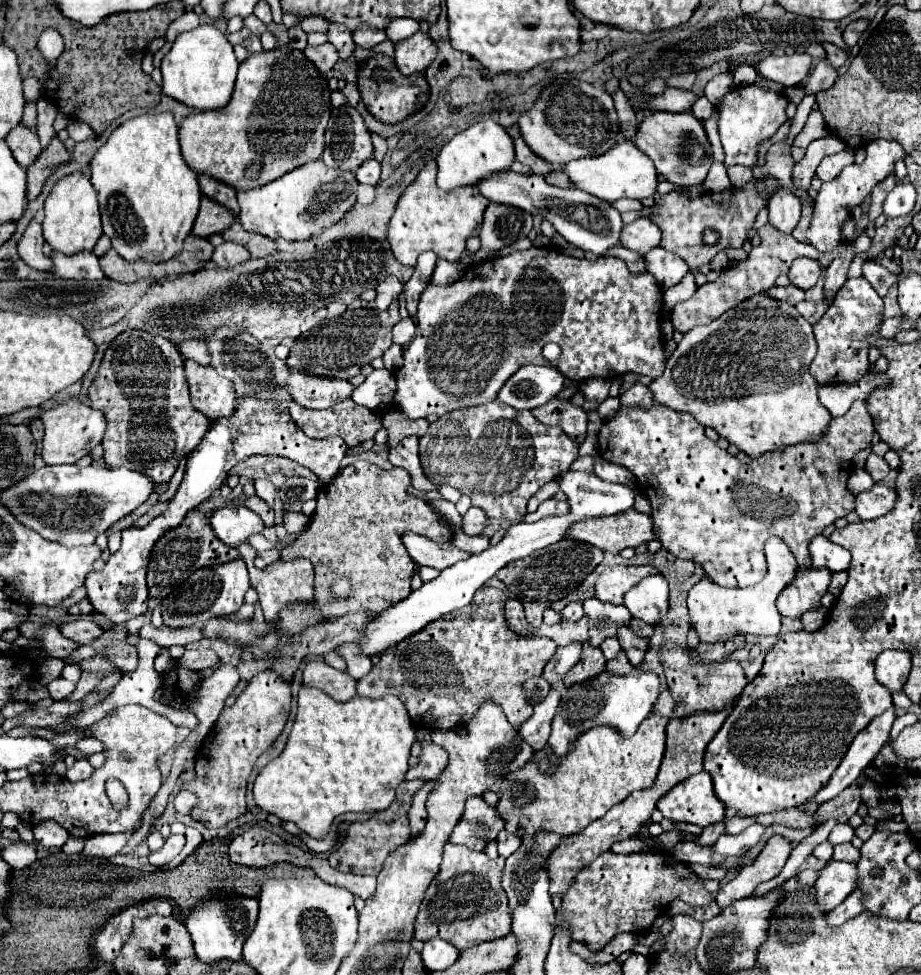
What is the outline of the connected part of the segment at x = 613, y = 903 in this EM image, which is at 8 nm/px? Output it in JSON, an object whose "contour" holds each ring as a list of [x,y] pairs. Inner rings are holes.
{"contour":[[[604,852],[600,854],[590,866],[582,868],[576,878],[572,880],[568,892],[562,898],[560,908],[554,912],[556,914],[556,924],[554,928],[560,928],[562,922],[568,924],[572,940],[586,942],[592,950],[602,948],[608,944],[616,934],[622,932],[644,932],[652,926],[654,918],[662,914],[662,906],[666,906],[672,900],[679,898],[692,906],[708,906],[714,902],[712,894],[704,888],[704,880],[690,868],[688,864],[678,862],[670,854],[654,854],[654,852],[634,852],[634,854],[614,854],[614,852]]]}

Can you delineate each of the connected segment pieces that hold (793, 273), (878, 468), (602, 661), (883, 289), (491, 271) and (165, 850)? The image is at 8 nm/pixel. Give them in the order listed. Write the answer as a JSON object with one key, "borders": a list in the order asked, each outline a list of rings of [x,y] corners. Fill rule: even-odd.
{"borders":[[[[800,258],[792,262],[792,268],[788,272],[788,278],[794,286],[808,290],[816,284],[816,280],[820,278],[820,264],[812,258]]],[[[870,454],[870,456],[868,456],[868,460],[866,460],[866,470],[868,470],[870,476],[874,478],[874,482],[884,480],[884,478],[888,476],[888,472],[890,472],[888,464],[884,462],[884,458],[880,458],[880,456],[876,456],[876,454]]],[[[584,642],[582,656],[580,656],[578,664],[570,672],[566,672],[564,684],[572,686],[576,682],[584,682],[584,680],[600,674],[602,670],[606,670],[606,658],[604,658],[602,650],[600,648],[592,648],[588,642]]],[[[866,260],[864,262],[862,276],[872,284],[872,288],[878,292],[878,296],[886,296],[888,288],[898,282],[898,274],[888,272],[886,268],[882,268],[880,264],[876,264],[872,260]]],[[[530,248],[530,250],[516,250],[506,256],[498,256],[480,264],[472,264],[464,276],[448,286],[428,286],[418,304],[416,314],[416,336],[408,346],[404,346],[404,364],[394,372],[396,378],[396,394],[392,398],[392,404],[402,410],[408,418],[424,418],[426,414],[446,414],[456,408],[466,406],[478,406],[496,400],[496,392],[504,386],[504,382],[522,366],[526,364],[552,364],[542,358],[542,346],[548,342],[556,342],[562,348],[562,356],[556,364],[556,368],[570,380],[588,380],[588,378],[608,378],[608,376],[622,376],[626,372],[644,374],[650,378],[658,378],[664,370],[664,356],[662,356],[662,332],[660,332],[660,316],[662,316],[662,290],[656,284],[656,278],[650,276],[650,272],[632,274],[624,260],[612,258],[612,256],[598,256],[594,262],[586,258],[574,258],[560,254],[552,248]]],[[[172,834],[164,846],[156,852],[150,852],[148,854],[148,862],[154,864],[154,866],[162,866],[162,864],[168,864],[174,856],[180,854],[180,850],[184,848],[184,836],[182,834]]]]}

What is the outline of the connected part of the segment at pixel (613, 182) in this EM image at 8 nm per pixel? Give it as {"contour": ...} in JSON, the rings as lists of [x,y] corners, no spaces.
{"contour":[[[628,140],[618,142],[616,148],[610,148],[608,152],[600,156],[586,156],[580,160],[570,160],[568,164],[562,166],[562,170],[568,174],[570,182],[576,188],[606,202],[614,202],[618,198],[636,198],[636,200],[648,198],[656,192],[656,184],[658,184],[658,174],[654,170],[652,160],[648,160],[648,156],[642,154]]]}

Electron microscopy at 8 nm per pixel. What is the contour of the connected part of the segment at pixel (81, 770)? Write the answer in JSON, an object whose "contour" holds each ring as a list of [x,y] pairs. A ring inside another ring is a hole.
{"contour":[[[78,758],[72,768],[66,768],[66,778],[68,780],[84,780],[92,772],[94,772],[94,768],[88,764],[88,760],[86,758]]]}

